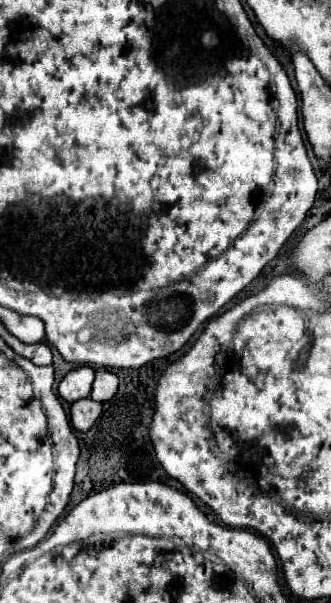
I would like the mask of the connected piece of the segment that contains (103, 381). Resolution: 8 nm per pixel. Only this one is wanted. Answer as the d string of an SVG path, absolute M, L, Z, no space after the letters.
M105 368L97 370L91 398L97 402L107 402L115 396L115 392L117 392L117 376Z

